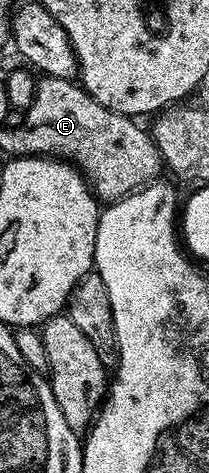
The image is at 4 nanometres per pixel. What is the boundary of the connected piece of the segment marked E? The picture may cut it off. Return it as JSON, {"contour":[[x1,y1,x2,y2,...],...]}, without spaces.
{"contour":[[43,76,35,85,35,100,26,112,30,116,39,116,39,156,73,162,100,201,121,200,144,184,152,183,160,175,159,151,150,131,146,127,142,128,138,119,101,106,101,102,97,102,97,98,90,96,74,79]]}

